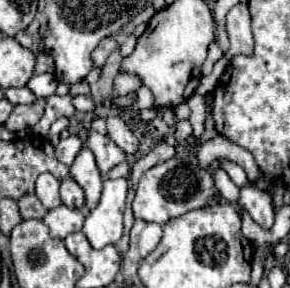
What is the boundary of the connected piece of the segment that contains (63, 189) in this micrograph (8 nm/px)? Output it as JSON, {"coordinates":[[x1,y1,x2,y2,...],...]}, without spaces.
{"coordinates":[[70,175,66,179,62,179,62,183,60,183,60,199,68,207,84,209,84,191]]}

